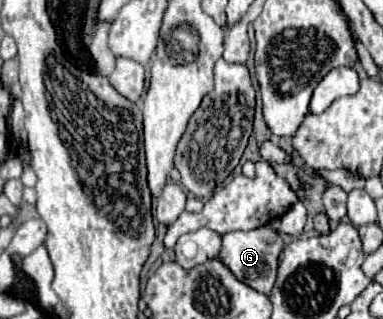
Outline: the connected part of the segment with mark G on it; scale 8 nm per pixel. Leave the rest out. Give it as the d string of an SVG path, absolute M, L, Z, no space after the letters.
M262 226L250 232L228 232L224 234L222 240L222 250L220 250L220 260L234 272L234 276L242 282L246 282L250 288L270 294L274 282L276 282L276 272L278 272L278 258L284 248L282 238L278 236L276 230Z

